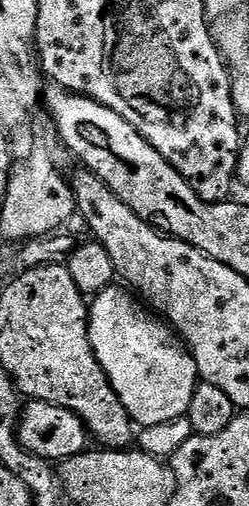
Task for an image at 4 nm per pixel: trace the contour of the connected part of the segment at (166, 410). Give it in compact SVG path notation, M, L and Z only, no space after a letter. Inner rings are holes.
M115 285L105 288L102 293L94 296L89 307L91 344L97 361L101 361L101 369L105 369L117 397L121 397L121 405L125 405L140 428L184 418L200 382L199 370L190 351L178 334L162 318L152 314L130 290L118 291L117 288Z

